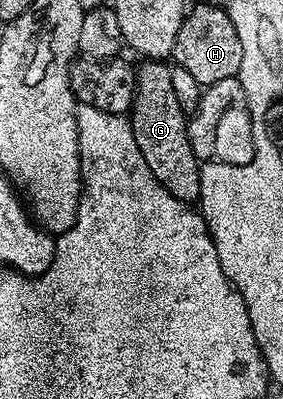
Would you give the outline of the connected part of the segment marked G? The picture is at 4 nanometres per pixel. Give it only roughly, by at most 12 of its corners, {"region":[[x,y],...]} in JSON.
{"region":[[165,60],[136,69],[128,120],[148,171],[197,202],[202,165]]}

